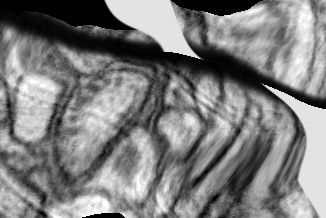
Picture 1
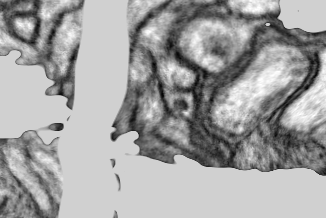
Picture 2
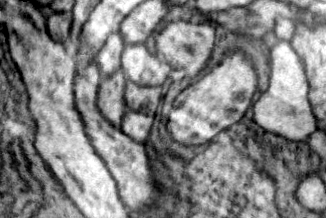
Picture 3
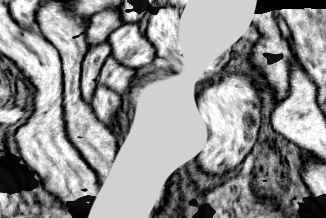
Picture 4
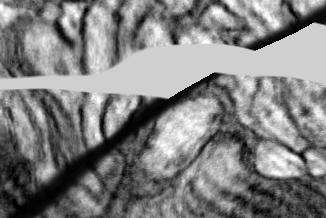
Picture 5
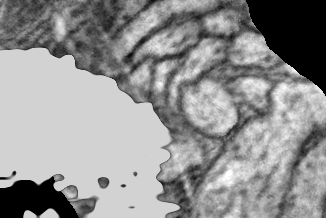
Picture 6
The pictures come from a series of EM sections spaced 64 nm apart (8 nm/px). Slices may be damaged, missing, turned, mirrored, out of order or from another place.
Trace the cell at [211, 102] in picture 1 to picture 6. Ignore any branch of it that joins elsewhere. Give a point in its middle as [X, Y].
[179, 36]

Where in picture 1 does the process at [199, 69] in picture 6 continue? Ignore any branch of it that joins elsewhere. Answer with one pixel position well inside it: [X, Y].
[180, 127]

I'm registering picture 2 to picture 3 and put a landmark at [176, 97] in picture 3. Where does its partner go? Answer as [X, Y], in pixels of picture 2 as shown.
[210, 101]

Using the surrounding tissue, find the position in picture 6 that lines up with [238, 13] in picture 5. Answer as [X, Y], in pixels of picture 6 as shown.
[273, 102]

